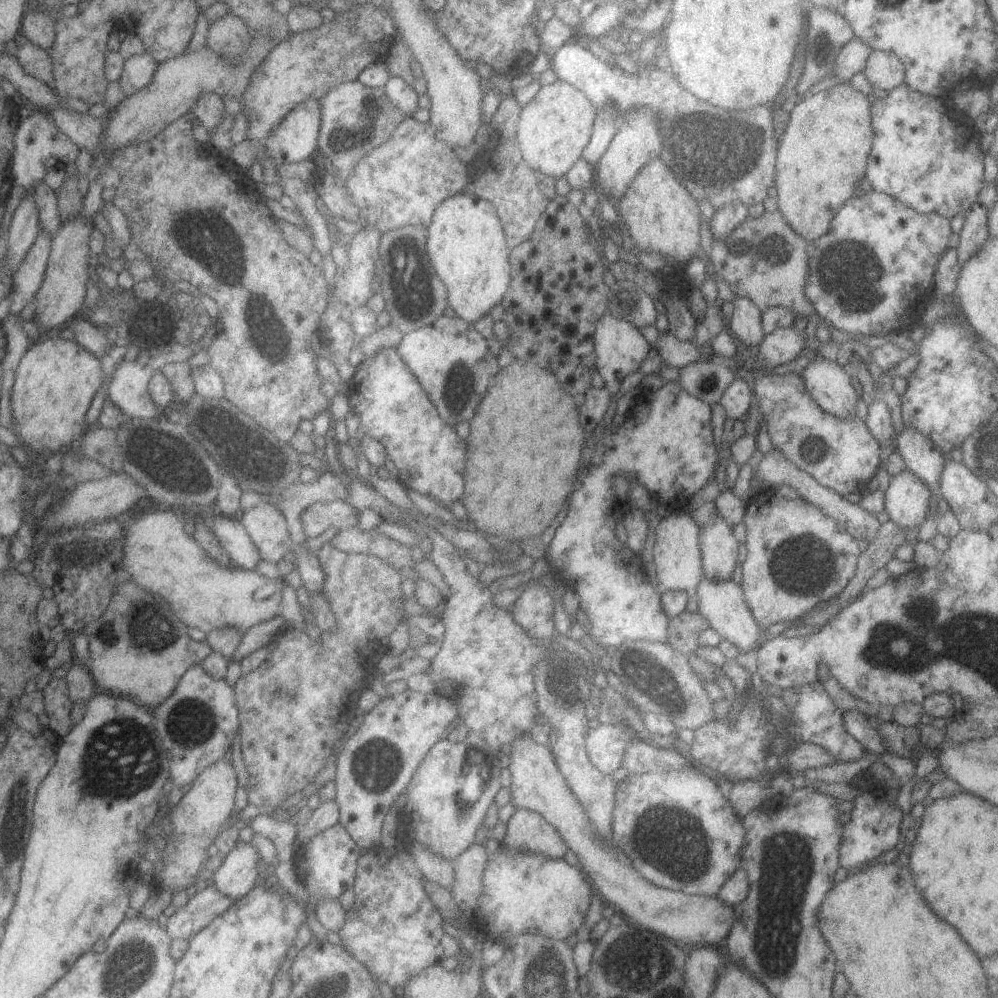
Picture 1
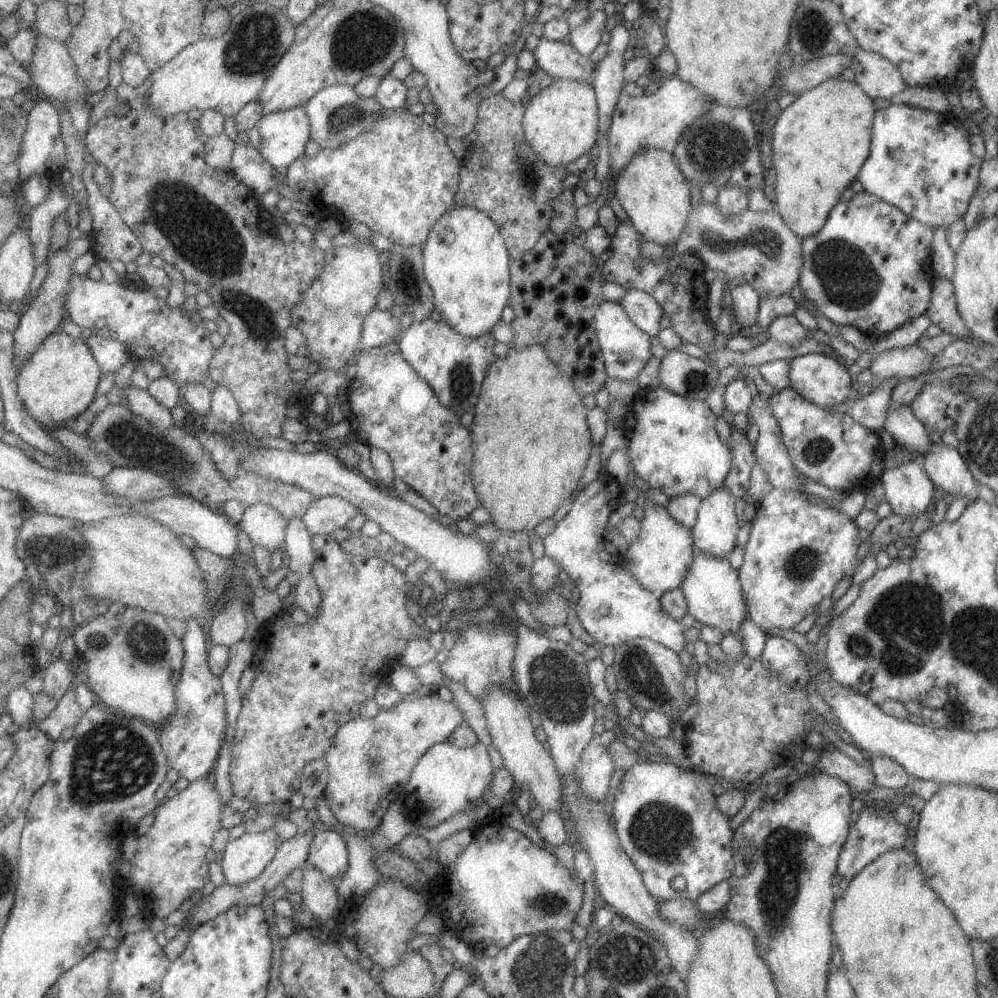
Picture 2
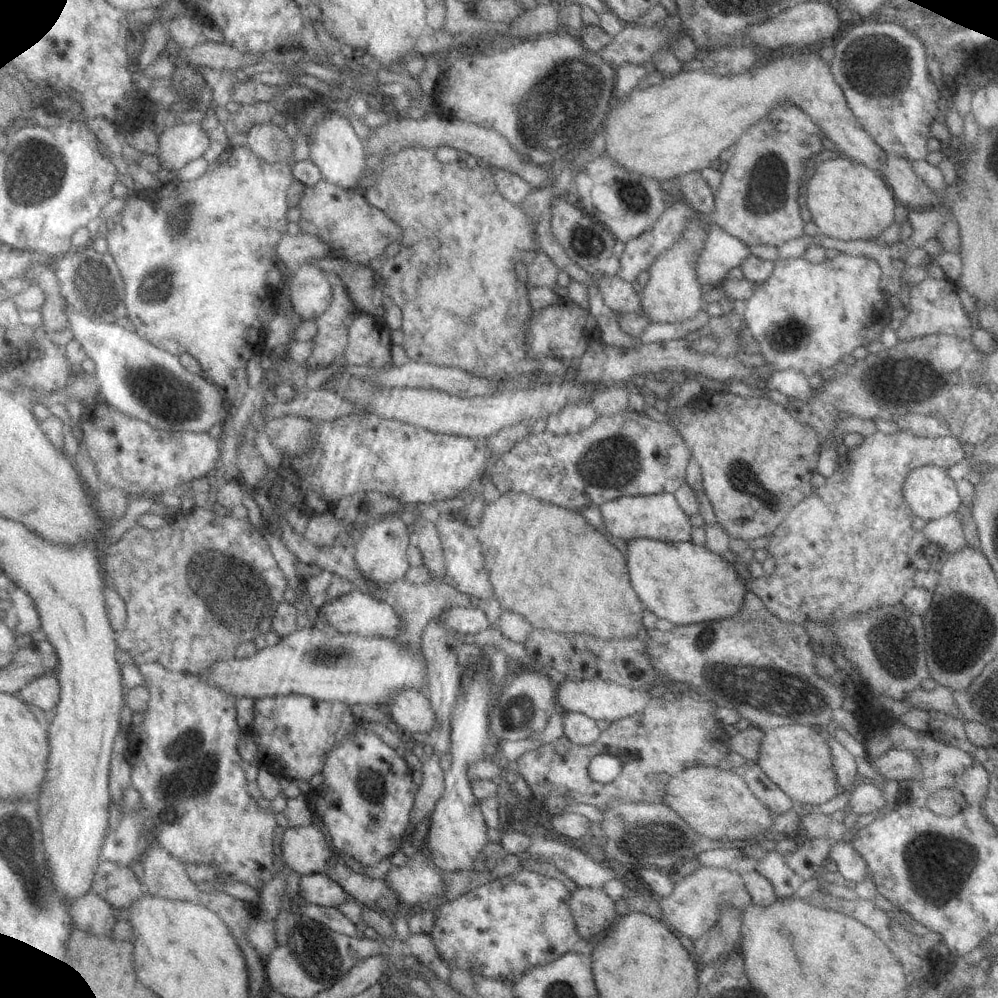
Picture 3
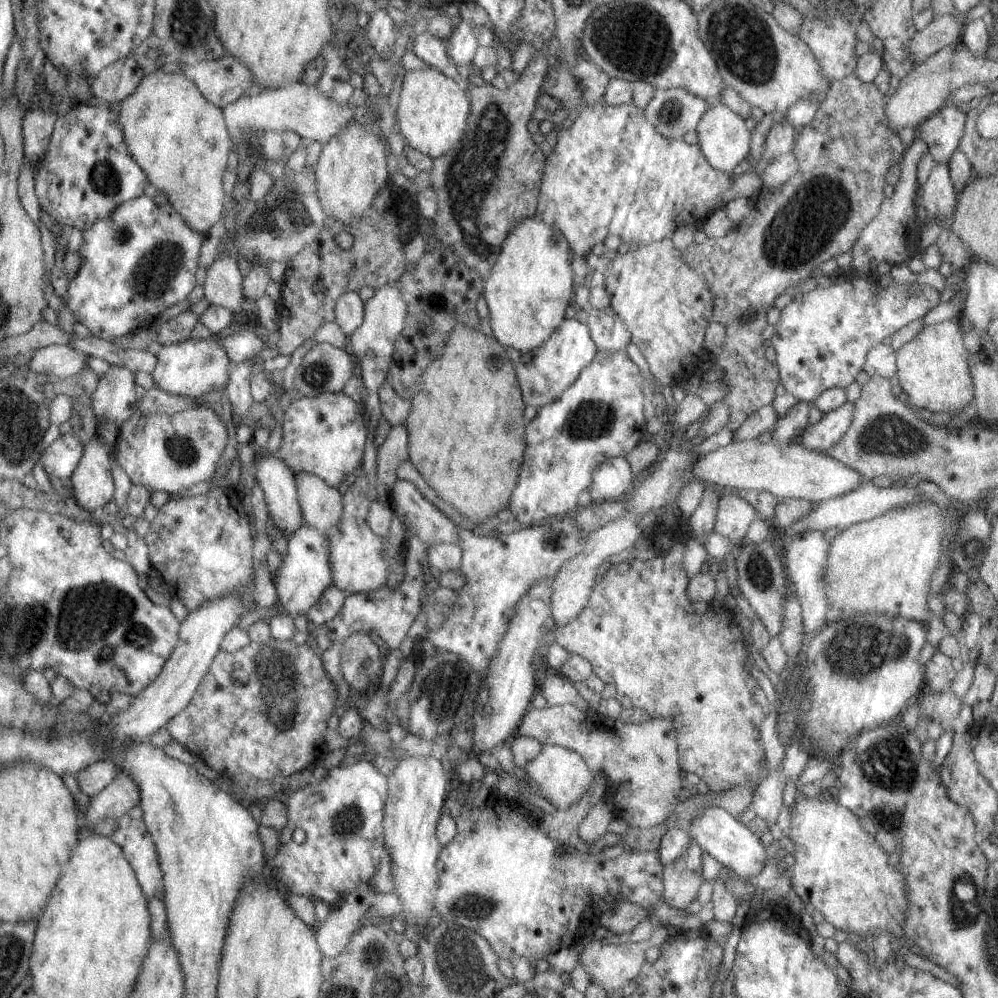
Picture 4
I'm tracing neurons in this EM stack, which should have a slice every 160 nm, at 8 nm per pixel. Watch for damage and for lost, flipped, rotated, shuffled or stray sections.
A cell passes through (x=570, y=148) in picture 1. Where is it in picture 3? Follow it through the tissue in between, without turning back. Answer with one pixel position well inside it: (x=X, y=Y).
(x=797, y=759)

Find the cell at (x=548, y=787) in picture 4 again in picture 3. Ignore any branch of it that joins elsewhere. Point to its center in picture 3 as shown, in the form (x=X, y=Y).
(x=309, y=293)

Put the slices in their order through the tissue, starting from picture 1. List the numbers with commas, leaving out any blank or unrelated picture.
1, 2, 4, 3

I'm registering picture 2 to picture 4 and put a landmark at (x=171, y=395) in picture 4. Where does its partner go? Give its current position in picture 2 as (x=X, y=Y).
(x=826, y=395)

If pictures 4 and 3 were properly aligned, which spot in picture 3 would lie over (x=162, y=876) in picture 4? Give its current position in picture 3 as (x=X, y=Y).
(x=1, y=584)

